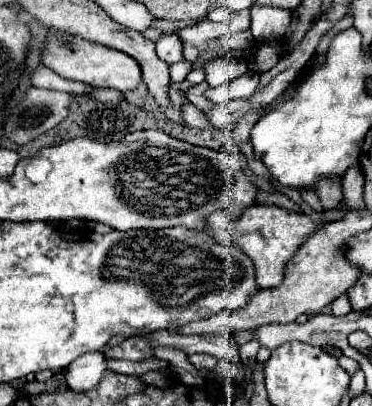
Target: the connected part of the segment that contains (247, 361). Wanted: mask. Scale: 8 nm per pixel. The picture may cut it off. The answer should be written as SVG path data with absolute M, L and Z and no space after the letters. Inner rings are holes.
M253 339L239 347L239 356L243 365L248 366L256 361L256 355L260 349L260 344Z

